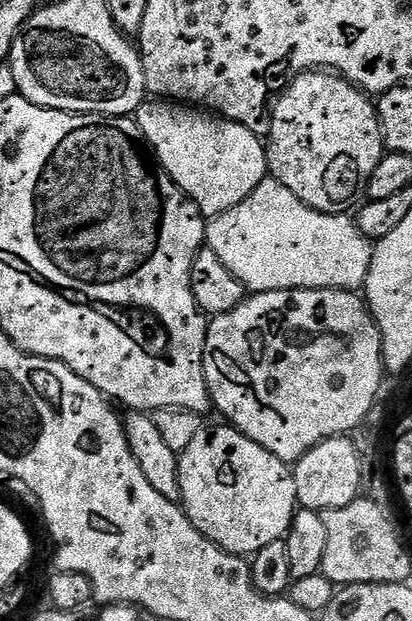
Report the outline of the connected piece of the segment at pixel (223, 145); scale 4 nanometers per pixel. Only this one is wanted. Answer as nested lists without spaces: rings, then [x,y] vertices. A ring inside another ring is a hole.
[[[160,98],[150,99],[141,105],[135,113],[137,125],[143,130],[147,142],[157,153],[157,160],[174,182],[181,187],[182,193],[189,196],[199,206],[202,216],[212,218],[231,210],[231,206],[239,206],[259,186],[259,182],[267,179],[269,163],[265,157],[265,144],[262,137],[255,135],[247,126],[239,126],[235,122],[206,114],[193,106],[186,106]]]

